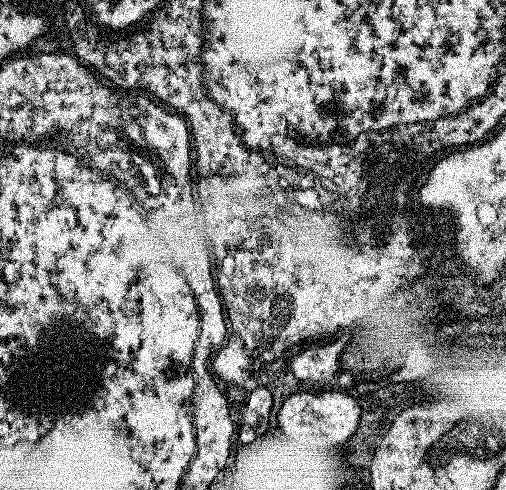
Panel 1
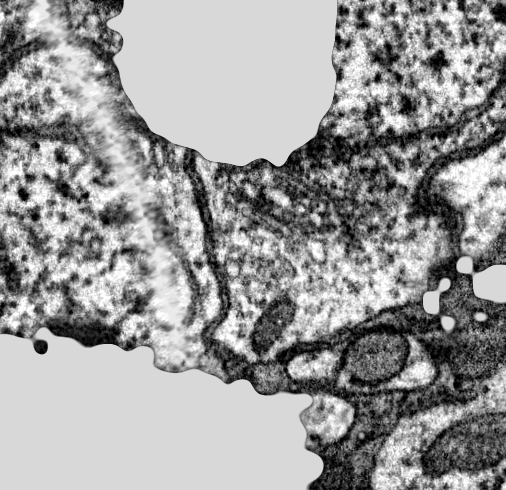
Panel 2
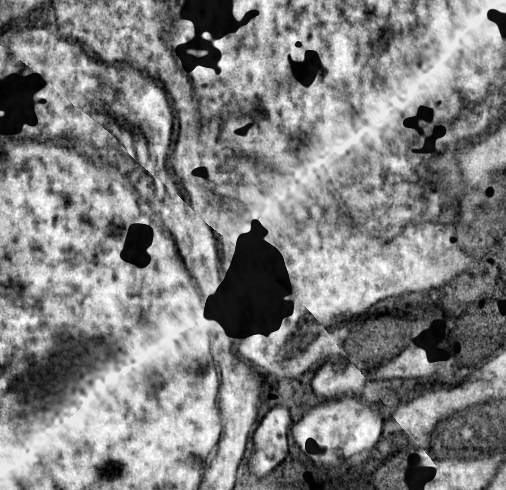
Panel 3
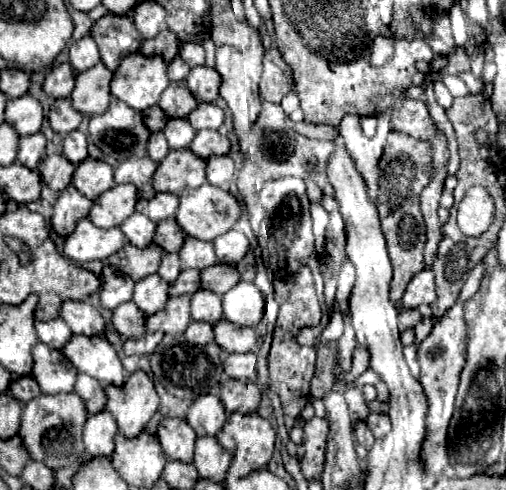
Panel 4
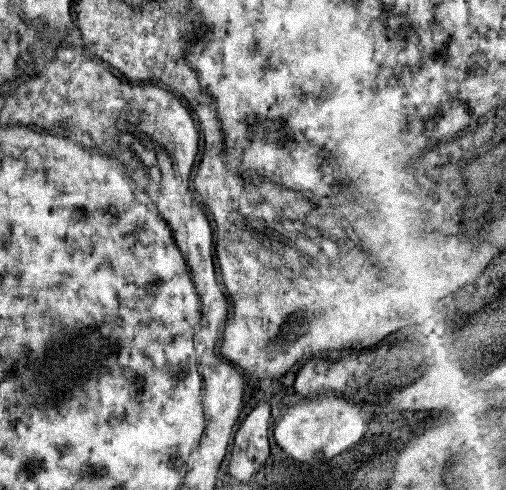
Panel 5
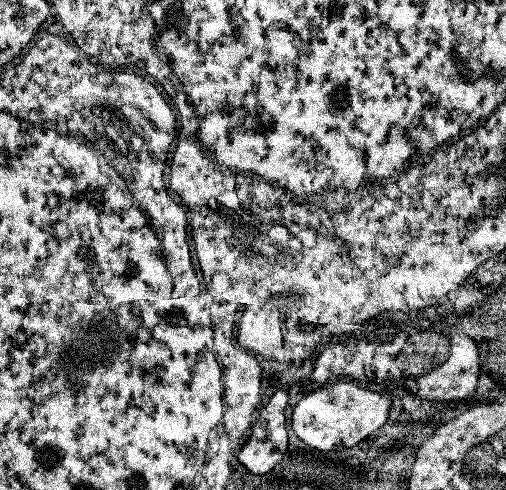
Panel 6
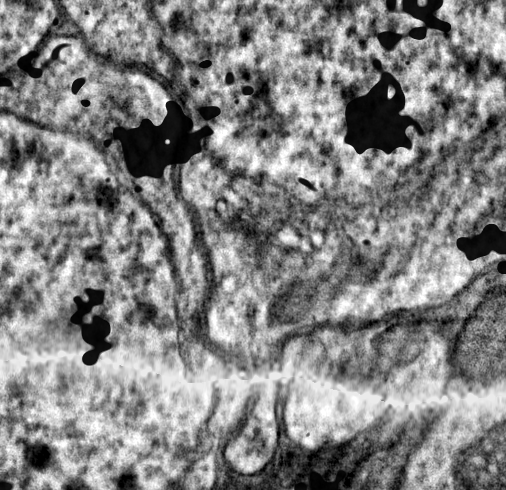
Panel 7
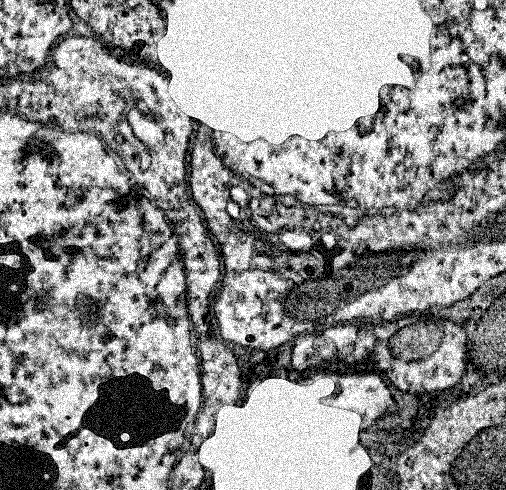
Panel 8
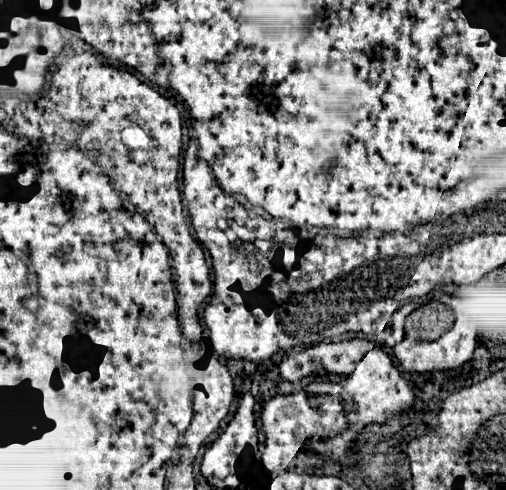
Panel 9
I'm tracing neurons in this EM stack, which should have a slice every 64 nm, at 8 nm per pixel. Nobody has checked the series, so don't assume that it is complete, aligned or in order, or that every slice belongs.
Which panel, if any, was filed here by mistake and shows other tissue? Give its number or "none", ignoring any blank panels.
4

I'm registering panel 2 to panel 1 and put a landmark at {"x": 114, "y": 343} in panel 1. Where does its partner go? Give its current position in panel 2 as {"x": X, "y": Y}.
{"x": 119, "y": 337}

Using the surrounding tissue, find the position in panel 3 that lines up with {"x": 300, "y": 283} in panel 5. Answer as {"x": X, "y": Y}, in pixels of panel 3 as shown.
{"x": 289, "y": 250}

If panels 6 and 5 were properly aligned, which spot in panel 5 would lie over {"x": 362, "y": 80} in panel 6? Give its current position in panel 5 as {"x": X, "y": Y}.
{"x": 378, "y": 71}

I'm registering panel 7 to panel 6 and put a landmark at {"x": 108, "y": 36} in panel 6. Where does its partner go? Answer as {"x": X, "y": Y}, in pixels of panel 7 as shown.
{"x": 117, "y": 37}

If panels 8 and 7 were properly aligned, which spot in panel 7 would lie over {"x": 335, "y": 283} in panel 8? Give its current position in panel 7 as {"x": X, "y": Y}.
{"x": 323, "y": 282}

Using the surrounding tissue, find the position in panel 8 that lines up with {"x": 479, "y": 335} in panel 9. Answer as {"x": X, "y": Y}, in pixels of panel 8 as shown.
{"x": 471, "y": 351}

